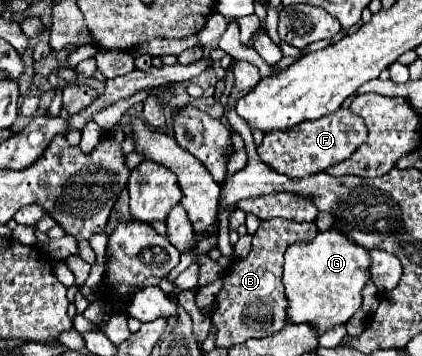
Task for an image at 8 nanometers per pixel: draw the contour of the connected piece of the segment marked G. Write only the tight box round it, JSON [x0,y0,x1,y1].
[283,227,371,335]

